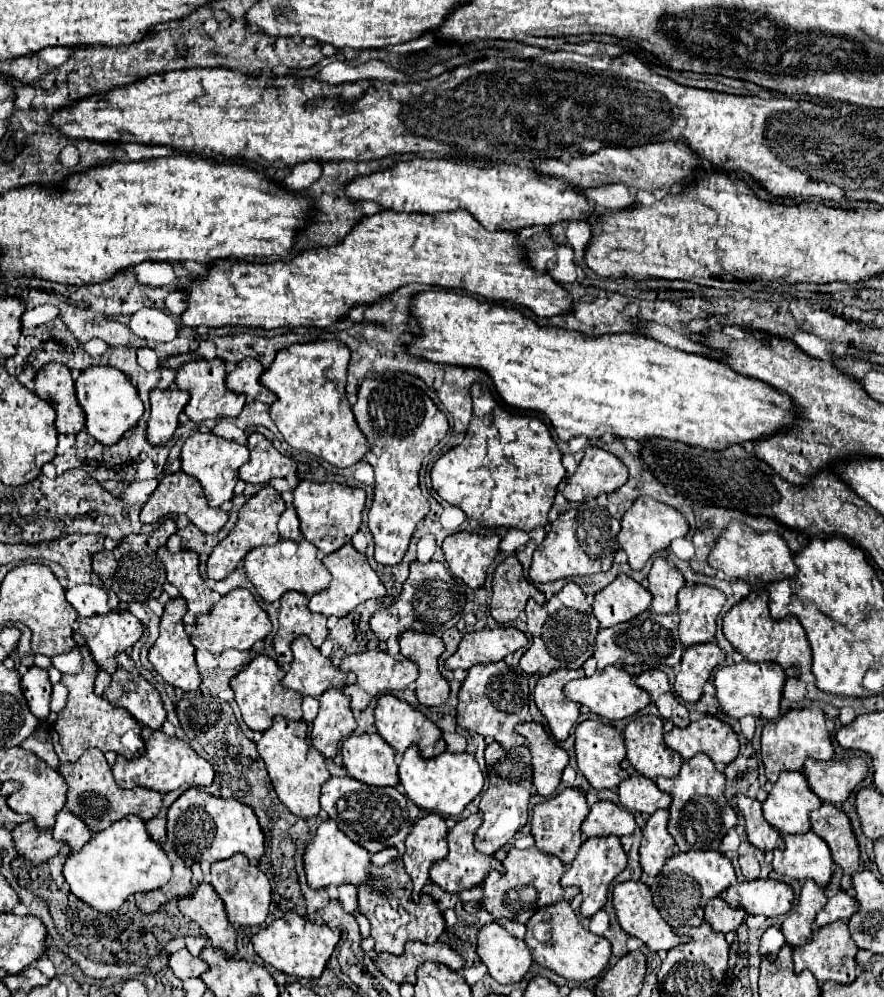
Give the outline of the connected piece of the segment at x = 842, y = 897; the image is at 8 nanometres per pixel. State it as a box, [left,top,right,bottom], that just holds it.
[816,867,858,927]

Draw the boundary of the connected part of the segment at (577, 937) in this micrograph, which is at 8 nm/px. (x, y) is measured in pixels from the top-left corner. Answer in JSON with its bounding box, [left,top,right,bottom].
[526,901,610,981]

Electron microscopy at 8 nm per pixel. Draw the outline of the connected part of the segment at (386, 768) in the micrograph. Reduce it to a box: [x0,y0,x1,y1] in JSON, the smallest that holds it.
[342,733,398,787]

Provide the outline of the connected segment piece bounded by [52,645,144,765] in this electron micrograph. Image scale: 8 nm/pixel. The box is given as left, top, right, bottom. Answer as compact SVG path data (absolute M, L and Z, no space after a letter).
M84 645L80 647L80 653L82 653L82 661L84 661L82 669L74 675L62 675L62 681L60 681L62 685L68 687L68 701L66 701L64 709L58 713L58 719L52 727L56 733L54 751L58 755L60 765L78 761L78 757L88 747L96 747L102 753L114 751L126 759L138 757L138 753L142 753L142 749L144 749L144 743L140 737L142 727L130 715L126 715L124 709L112 707L108 701L104 701L104 697L98 697L94 693L94 679L98 675L98 667L94 665L94 659Z

